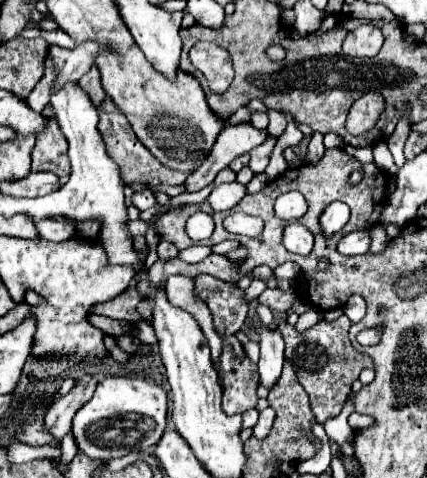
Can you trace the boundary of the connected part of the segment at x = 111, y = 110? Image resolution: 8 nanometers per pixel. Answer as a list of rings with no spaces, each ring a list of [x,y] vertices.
[[[106,98],[104,108],[100,112],[100,132],[106,140],[106,150],[110,152],[110,158],[120,166],[122,172],[122,180],[126,184],[146,184],[146,186],[178,186],[186,182],[186,174],[184,172],[170,172],[170,168],[162,168],[162,164],[158,164],[158,160],[154,160],[154,156],[150,156],[150,152],[146,152],[146,148],[142,148],[142,142],[134,136],[130,122],[126,120],[126,116],[122,116],[114,104],[110,104],[110,98]]]

